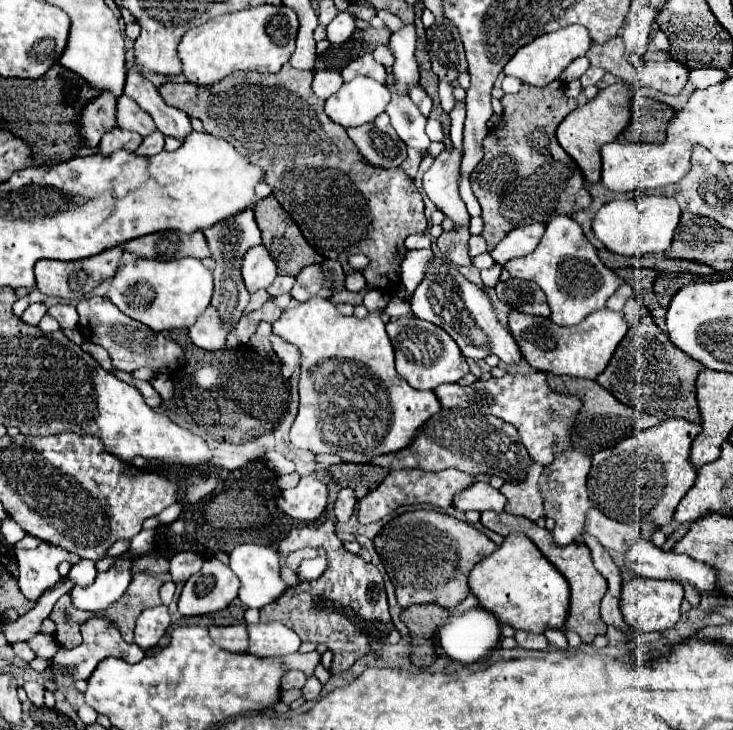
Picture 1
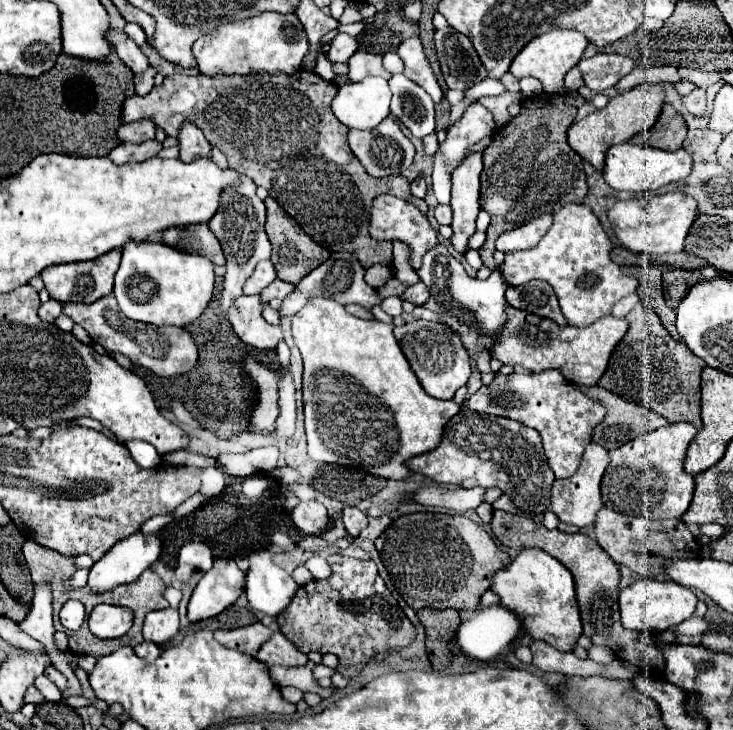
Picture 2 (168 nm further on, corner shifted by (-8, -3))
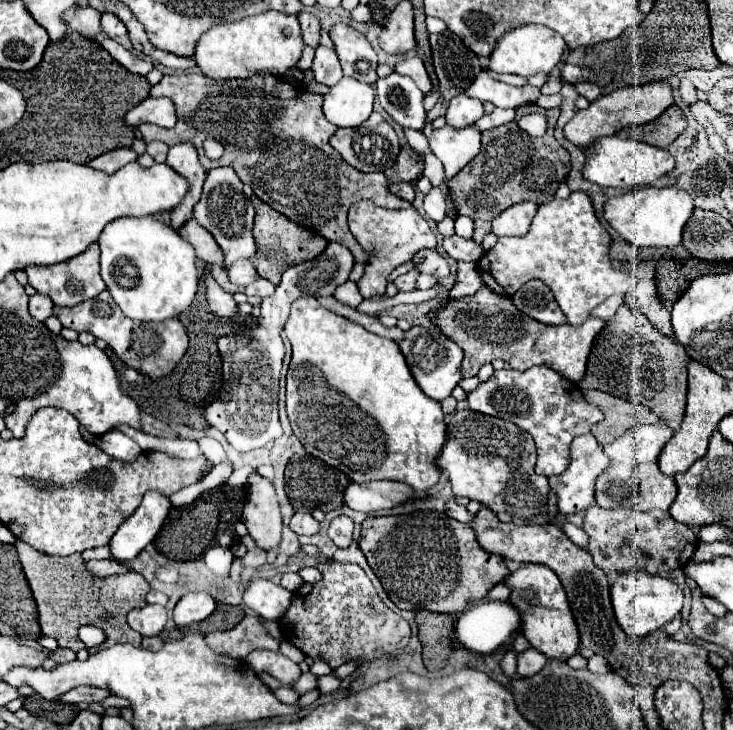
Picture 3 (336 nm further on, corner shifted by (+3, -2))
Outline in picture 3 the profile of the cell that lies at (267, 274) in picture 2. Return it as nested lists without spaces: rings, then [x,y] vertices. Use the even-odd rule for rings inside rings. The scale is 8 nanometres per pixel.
[[[240,259],[240,261],[232,263],[232,267],[228,267],[228,279],[230,279],[234,285],[246,287],[246,285],[250,285],[256,277],[258,277],[258,273],[256,273],[256,269],[252,267],[252,263],[250,263],[248,259]]]

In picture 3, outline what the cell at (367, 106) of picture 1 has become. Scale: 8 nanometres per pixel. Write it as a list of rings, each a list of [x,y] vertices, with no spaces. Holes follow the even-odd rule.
[[[342,77],[340,83],[324,95],[324,115],[336,127],[362,125],[374,103],[374,89],[368,83],[360,83],[354,77]]]

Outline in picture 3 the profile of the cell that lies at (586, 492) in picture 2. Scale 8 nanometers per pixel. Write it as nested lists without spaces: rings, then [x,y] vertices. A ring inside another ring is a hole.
[[[580,435],[572,441],[570,445],[570,465],[564,473],[556,475],[550,479],[550,487],[556,491],[558,497],[558,509],[564,515],[576,513],[576,511],[584,511],[588,507],[592,507],[594,501],[594,481],[596,477],[608,467],[608,457],[602,451],[602,445],[594,439],[594,435]]]

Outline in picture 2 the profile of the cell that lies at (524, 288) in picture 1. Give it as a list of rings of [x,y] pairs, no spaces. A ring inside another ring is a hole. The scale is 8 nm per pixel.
[[[531,280],[523,286],[511,286],[511,288],[507,288],[505,296],[513,308],[519,308],[519,310],[525,310],[531,314],[539,314],[543,318],[551,318],[559,326],[567,324],[567,320],[561,314],[559,304],[557,304],[557,296],[555,296],[553,288],[543,280]]]

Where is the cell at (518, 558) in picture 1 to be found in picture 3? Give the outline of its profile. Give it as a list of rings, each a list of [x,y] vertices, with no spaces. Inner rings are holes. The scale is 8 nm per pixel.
[[[528,563],[522,565],[518,571],[514,571],[504,583],[512,589],[510,603],[522,615],[522,635],[530,641],[530,645],[536,651],[544,653],[548,659],[560,659],[560,661],[568,661],[568,657],[578,653],[580,633],[556,573],[552,573],[544,565]]]

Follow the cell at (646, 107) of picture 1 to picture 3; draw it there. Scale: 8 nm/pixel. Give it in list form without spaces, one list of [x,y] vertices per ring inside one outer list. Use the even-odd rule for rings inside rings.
[[[672,105],[658,119],[644,123],[644,125],[624,127],[616,135],[640,139],[640,141],[644,141],[648,145],[656,145],[656,147],[668,147],[678,135],[682,135],[684,129],[686,129],[686,119],[682,115],[682,109],[678,105]]]

